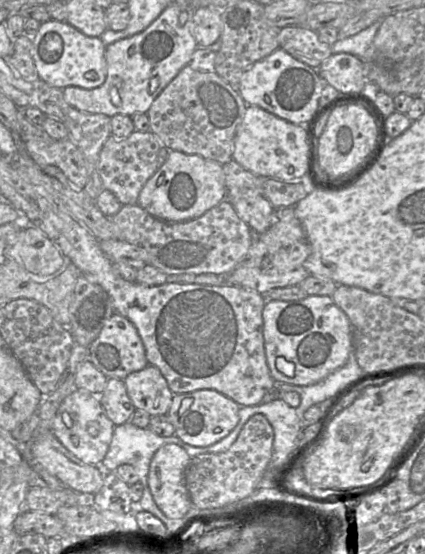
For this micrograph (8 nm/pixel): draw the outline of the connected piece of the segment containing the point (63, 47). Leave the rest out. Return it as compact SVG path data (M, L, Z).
M49 20L41 23L32 43L37 74L47 84L60 89L67 86L92 89L105 82L106 47L100 37L86 36L66 21Z

